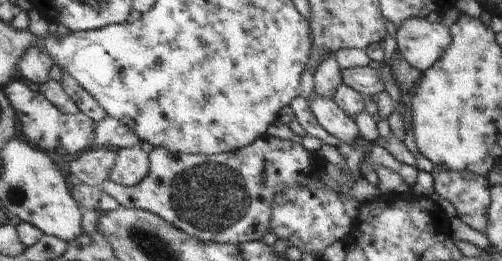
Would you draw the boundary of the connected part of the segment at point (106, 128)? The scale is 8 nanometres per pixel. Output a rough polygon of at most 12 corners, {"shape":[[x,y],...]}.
{"shape":[[111,116],[97,124],[95,146],[107,150],[157,146],[139,138],[125,122]]}

